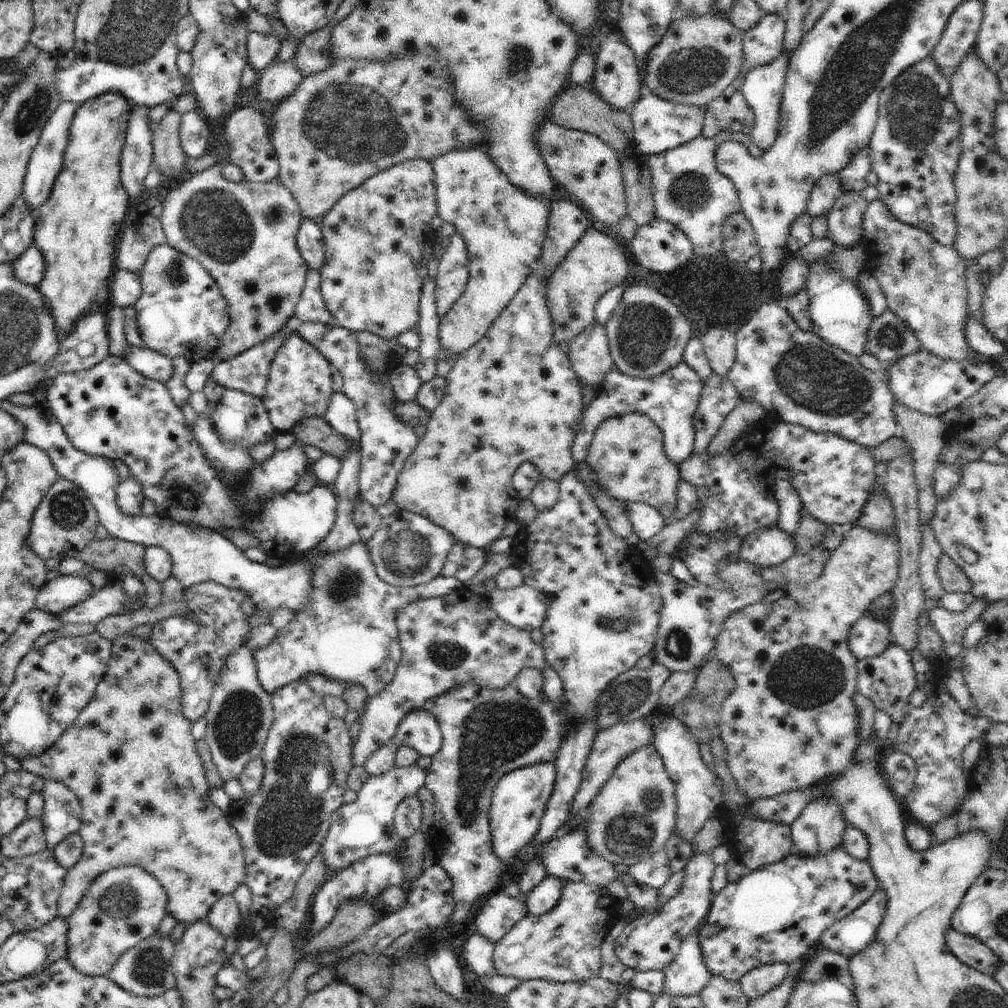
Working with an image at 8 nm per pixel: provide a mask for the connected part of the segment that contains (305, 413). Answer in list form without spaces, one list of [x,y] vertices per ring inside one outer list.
[[[292,331],[277,351],[269,371],[269,382],[263,397],[264,407],[277,432],[288,433],[305,417],[320,417],[333,396],[334,368],[316,348]]]

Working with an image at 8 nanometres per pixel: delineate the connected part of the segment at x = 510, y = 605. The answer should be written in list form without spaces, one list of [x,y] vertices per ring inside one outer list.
[[[526,584],[514,589],[495,589],[487,597],[497,616],[527,632],[541,628],[546,619],[548,597]]]

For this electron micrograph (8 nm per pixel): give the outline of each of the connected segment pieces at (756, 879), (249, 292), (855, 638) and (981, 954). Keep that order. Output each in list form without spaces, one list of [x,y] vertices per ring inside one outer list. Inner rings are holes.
[[[840,844],[836,849],[815,856],[790,852],[787,858],[757,869],[714,894],[704,923],[699,927],[700,947],[705,966],[712,975],[740,981],[744,974],[773,963],[793,964],[819,942],[821,935],[842,918],[848,917],[880,888],[869,860],[853,858]]]
[[[225,162],[217,163],[165,190],[161,217],[167,244],[200,262],[226,300],[230,325],[215,351],[216,364],[234,359],[265,342],[287,324],[304,291],[309,270],[297,248],[297,233],[304,217],[290,190],[278,178],[266,183],[229,182],[221,174],[224,166]]]
[[[870,613],[863,615],[852,626],[848,639],[850,651],[858,661],[884,653],[892,643],[886,622],[876,620]]]
[[[952,928],[946,932],[945,942],[948,949],[960,962],[983,974],[993,976],[1002,964],[996,954],[980,940],[958,933]]]

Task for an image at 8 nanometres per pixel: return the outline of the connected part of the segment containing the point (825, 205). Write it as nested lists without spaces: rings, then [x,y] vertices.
[[[826,174],[818,181],[808,198],[807,212],[810,217],[828,216],[832,206],[836,203],[840,190],[842,190],[841,181],[837,174]]]

